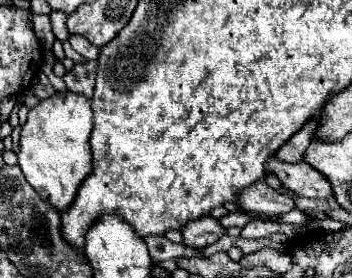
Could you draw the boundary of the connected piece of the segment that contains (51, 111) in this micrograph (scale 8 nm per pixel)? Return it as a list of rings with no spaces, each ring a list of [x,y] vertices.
[[[55,93],[49,99],[39,101],[35,109],[29,111],[29,119],[21,131],[19,167],[27,183],[57,211],[65,211],[81,185],[81,181],[93,169],[89,135],[93,129],[91,101],[77,93]]]

